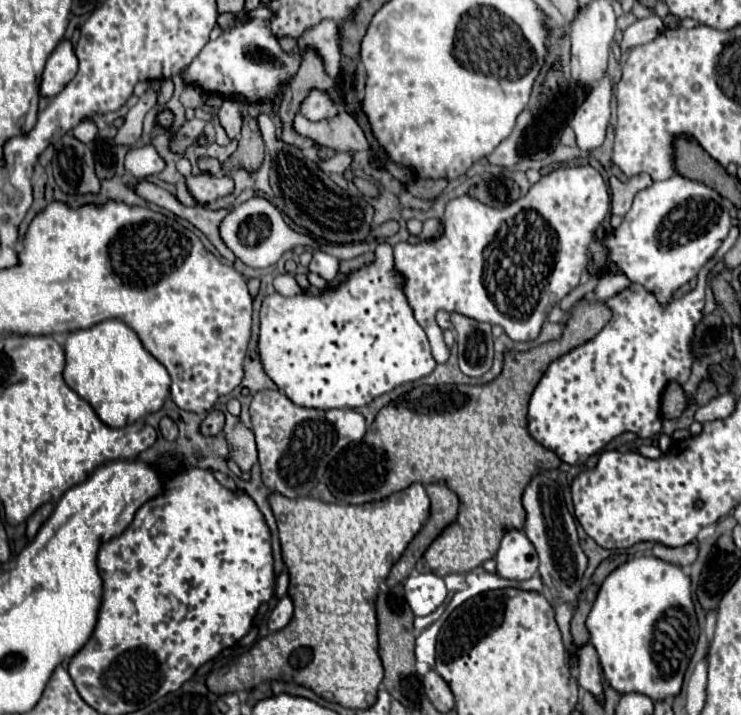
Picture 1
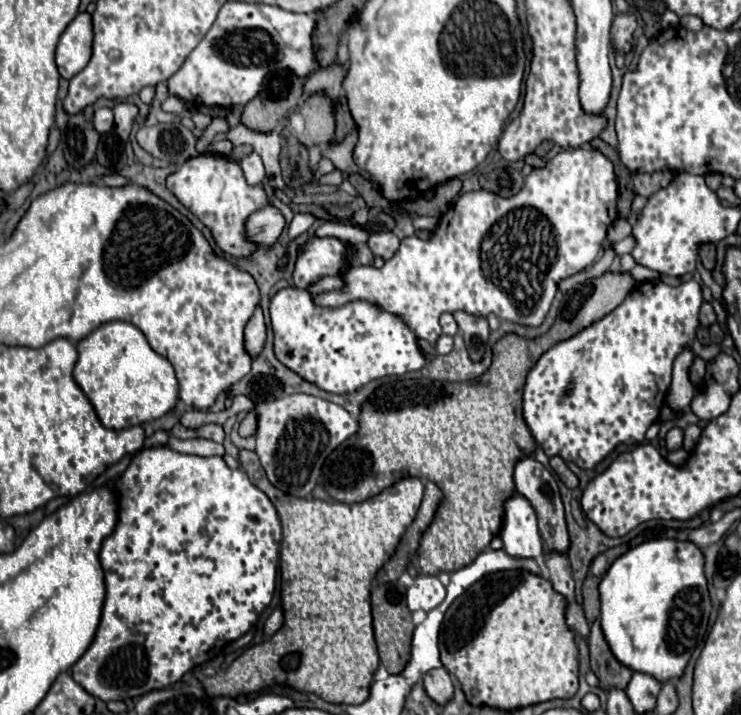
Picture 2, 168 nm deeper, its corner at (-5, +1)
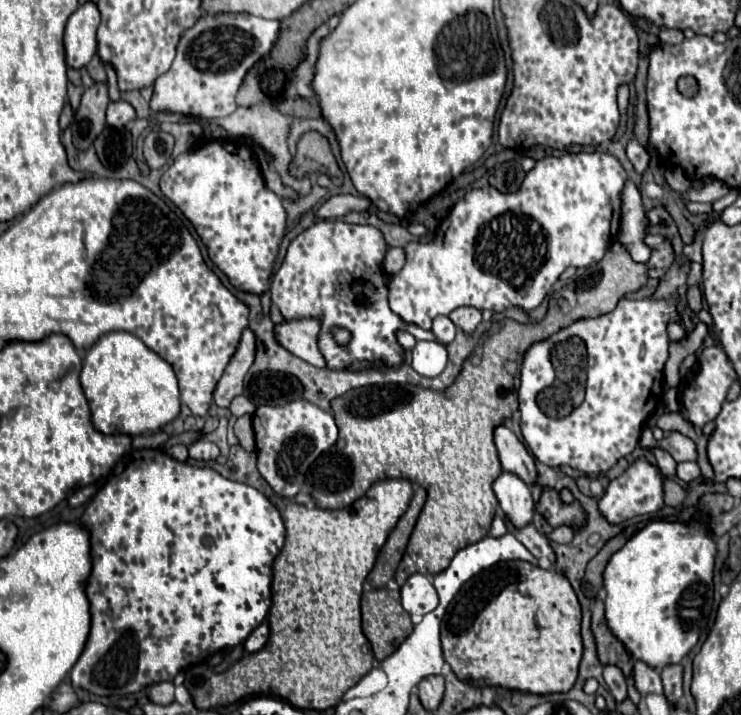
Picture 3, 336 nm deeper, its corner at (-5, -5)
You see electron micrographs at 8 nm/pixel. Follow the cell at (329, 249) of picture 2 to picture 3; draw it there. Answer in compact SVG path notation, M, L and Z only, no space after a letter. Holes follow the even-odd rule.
M320 219L306 231L302 231L296 239L292 239L286 257L274 275L270 297L272 303L278 305L282 317L286 321L290 319L316 319L320 321L320 333L318 333L318 349L326 359L326 367L332 371L346 371L346 367L354 361L380 361L384 369L398 369L398 359L402 361L402 345L396 339L398 331L408 331L416 339L426 339L426 341L436 341L432 331L420 329L414 323L406 323L400 315L396 315L390 305L388 305L388 283L390 275L382 269L384 255L388 251L388 243L382 235L372 225L350 225L344 221L328 221ZM358 297L366 297L366 301L358 301ZM340 327L350 333L350 341L346 345L340 345L332 337L332 329Z

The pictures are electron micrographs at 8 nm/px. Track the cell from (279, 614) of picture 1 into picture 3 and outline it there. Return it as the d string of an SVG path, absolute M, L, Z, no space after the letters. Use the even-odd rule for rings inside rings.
M264 621L264 623L260 623L260 627L256 627L256 629L248 635L248 639L244 641L244 649L246 649L248 653L256 653L256 651L260 651L260 649L264 647L266 641L268 641L268 623Z

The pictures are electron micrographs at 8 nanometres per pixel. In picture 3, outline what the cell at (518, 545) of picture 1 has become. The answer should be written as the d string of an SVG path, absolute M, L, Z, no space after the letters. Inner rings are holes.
M502 471L498 479L492 483L492 487L494 487L494 493L498 497L498 503L504 515L508 515L508 519L512 519L516 527L524 527L526 523L532 521L534 499L532 499L528 483L524 483L514 473Z

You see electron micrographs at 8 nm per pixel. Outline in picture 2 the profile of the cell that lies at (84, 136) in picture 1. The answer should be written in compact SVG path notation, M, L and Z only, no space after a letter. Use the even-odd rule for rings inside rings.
M106 107L96 109L96 111L94 111L94 117L92 117L92 125L94 125L94 129L96 129L98 133L110 131L112 125L114 125L114 115L112 115L112 111L106 109Z

